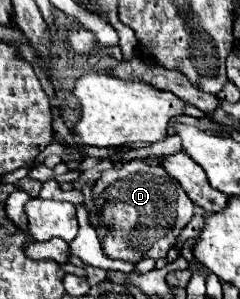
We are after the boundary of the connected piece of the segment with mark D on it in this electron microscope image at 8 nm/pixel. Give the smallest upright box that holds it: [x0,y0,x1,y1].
[91,160,195,262]

